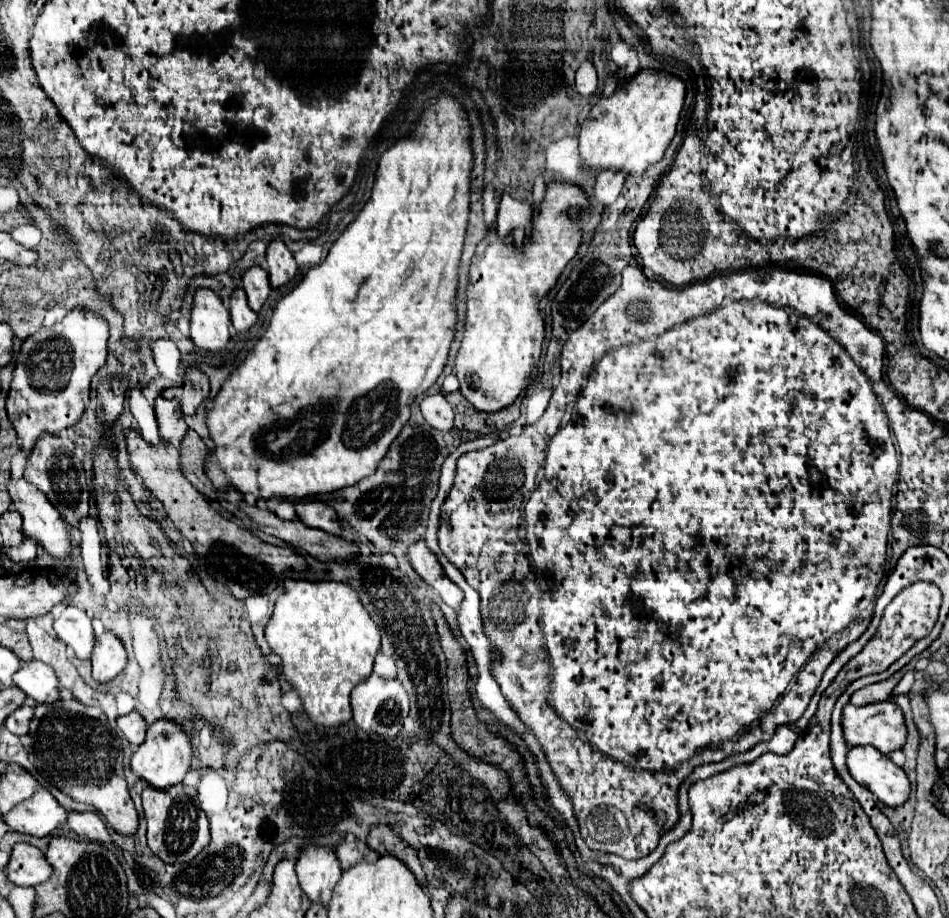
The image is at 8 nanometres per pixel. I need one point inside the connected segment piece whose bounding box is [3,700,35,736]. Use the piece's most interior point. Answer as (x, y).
(18, 723)

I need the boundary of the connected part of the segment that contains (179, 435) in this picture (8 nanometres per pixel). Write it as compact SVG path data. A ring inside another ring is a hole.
M159 396L155 400L155 416L157 416L161 440L165 444L173 444L175 448L179 448L187 432L187 424L183 420L183 412L179 404L175 400L165 400Z

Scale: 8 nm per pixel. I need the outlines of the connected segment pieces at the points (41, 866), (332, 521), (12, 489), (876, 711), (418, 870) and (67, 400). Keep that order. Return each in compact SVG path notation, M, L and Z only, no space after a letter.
M15 844L7 866L7 878L17 886L37 886L53 874L43 852L31 844Z
M317 500L297 502L295 512L297 512L297 518L309 528L325 530L329 534L341 534L341 524L337 522L335 510L323 502L317 502Z
M19 480L19 482L9 482L9 494L13 500L13 510L17 510L23 516L23 532L25 536L33 538L37 544L43 546L43 550L47 550L53 558L67 562L71 558L71 540L69 540L69 532L67 532L67 524L61 520L57 508L45 498L43 492L39 492L33 484Z
M891 700L869 704L869 706L853 706L853 704L847 704L843 708L841 726L843 726L843 736L845 736L847 744L851 744L851 746L859 746L859 744L865 746L865 744L869 744L869 746L877 748L883 754L889 754L893 750L899 750L905 744L905 738L907 738L903 712Z
M375 826L367 838L367 844L369 848L373 848L379 856L395 856L397 860L401 860L411 872L413 876L417 878L417 882L425 888L427 886L427 880L425 880L425 872L415 856L415 852L405 844L401 842L401 838L389 828L389 826Z
M73 310L61 324L43 328L23 342L7 396L7 414L21 440L21 450L27 456L41 434L59 434L79 422L89 402L91 378L105 364L107 338L109 328L103 318L91 312Z

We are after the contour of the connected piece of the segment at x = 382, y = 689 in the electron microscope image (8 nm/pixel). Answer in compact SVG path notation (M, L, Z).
M371 674L367 680L357 684L351 692L351 708L353 708L353 722L363 732L373 732L383 738L395 738L403 728L403 720L409 712L409 698L399 684L399 680L385 680Z

